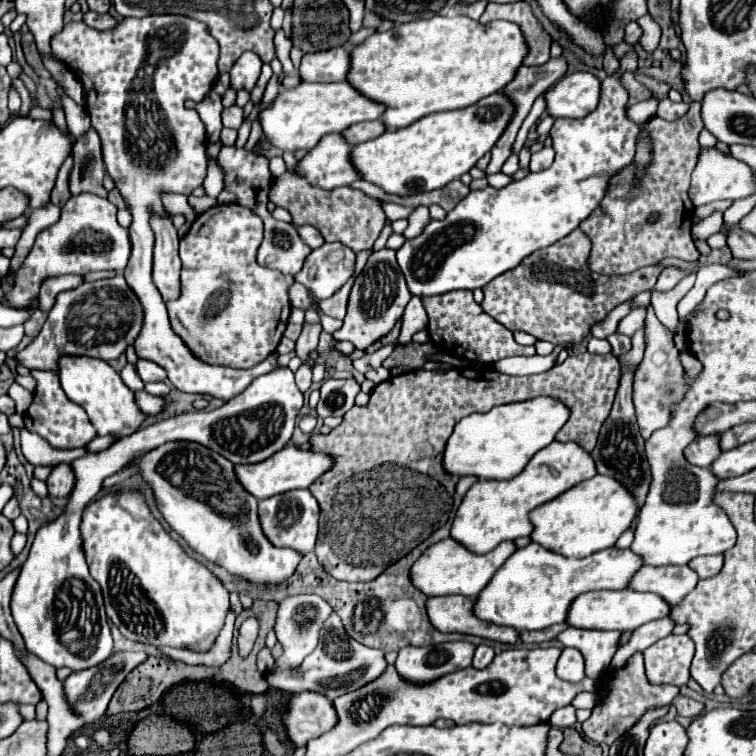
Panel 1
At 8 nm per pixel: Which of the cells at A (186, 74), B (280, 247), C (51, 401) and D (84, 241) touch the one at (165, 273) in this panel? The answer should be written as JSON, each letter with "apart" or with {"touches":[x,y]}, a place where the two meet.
{"A":{"touches":[152,254]},"B":"apart","C":"apart","D":"apart"}

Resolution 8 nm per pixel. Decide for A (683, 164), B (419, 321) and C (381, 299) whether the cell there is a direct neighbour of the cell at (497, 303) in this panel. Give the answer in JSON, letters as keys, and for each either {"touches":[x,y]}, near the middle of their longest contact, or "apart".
{"A":{"touches":[607,274]},"B":"apart","C":"apart"}

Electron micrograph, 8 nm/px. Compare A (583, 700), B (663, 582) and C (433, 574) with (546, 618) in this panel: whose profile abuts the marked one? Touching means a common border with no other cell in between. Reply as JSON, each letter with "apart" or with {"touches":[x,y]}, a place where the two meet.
{"A":"apart","B":{"touches":[633,574]},"C":{"touches":[493,573]}}

